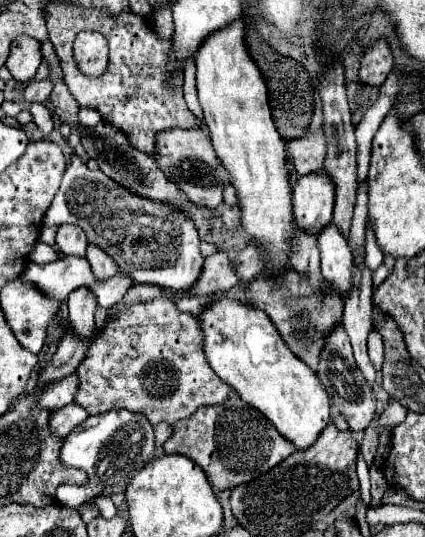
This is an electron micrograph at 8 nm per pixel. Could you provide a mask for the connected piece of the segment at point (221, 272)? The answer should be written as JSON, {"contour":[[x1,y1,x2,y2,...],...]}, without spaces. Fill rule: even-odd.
{"contour":[[217,251,207,257,201,267,199,279,187,289,189,295,225,295,239,283,225,253]]}

